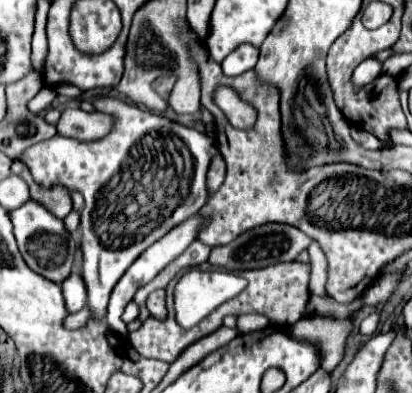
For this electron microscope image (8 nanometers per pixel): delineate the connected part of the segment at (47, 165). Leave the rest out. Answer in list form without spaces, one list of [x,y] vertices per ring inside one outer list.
[[[99,97],[93,101],[93,107],[99,113],[107,113],[113,117],[113,127],[109,135],[103,139],[83,143],[79,139],[55,135],[43,143],[35,143],[29,147],[19,161],[23,161],[35,183],[49,189],[55,185],[67,187],[69,191],[79,191],[85,199],[85,207],[81,211],[81,277],[87,289],[87,307],[91,311],[91,319],[103,319],[107,315],[107,303],[111,289],[127,271],[127,267],[155,241],[159,241],[173,227],[195,215],[209,199],[209,191],[205,185],[205,173],[209,169],[209,161],[217,153],[215,141],[191,127],[171,121],[165,115],[157,115],[151,111],[141,111],[137,105],[129,105],[115,97]]]

